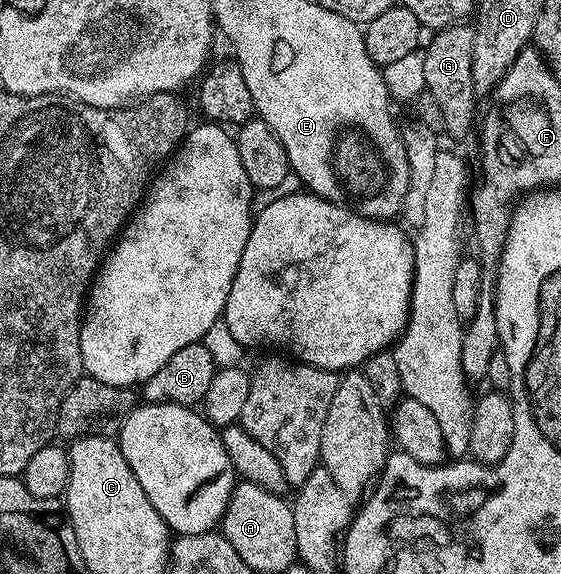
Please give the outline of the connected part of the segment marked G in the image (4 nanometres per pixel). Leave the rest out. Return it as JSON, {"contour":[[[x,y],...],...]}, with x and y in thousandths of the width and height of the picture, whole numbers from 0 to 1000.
{"contour":[[[829,38],[813,40],[806,47],[790,47],[775,52],[758,77],[752,98],[756,99],[756,141],[759,157],[777,169],[790,197],[793,233],[809,242],[824,242],[838,228],[838,213],[847,213],[845,171],[848,160],[841,141],[841,78],[845,77],[845,49]]]}

